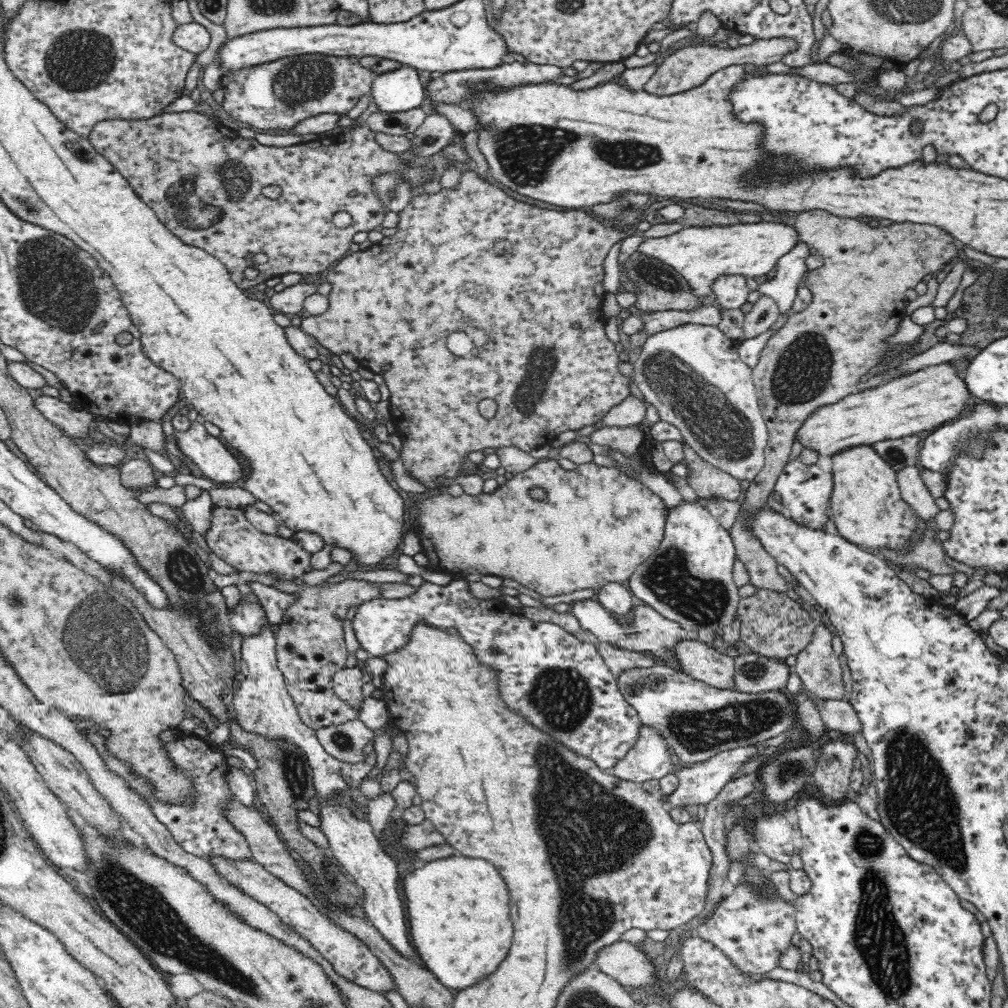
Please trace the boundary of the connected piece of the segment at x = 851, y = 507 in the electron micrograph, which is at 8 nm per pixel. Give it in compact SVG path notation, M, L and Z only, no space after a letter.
M873 445L844 448L830 457L833 466L828 515L835 524L835 533L872 552L880 548L904 548L908 544L908 538L916 530L918 516L902 498L895 470Z

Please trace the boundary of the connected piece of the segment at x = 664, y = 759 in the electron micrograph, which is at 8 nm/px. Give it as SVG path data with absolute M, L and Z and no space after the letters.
M640 722L636 742L614 767L614 776L620 780L637 783L659 780L675 773L686 764L672 765L672 750L657 728Z

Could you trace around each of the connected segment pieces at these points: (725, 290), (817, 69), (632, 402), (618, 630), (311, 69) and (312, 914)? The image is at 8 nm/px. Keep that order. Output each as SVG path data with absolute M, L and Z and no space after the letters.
M728 274L716 276L711 285L711 294L716 297L715 303L728 310L736 310L741 304L748 302L750 294L745 276Z
M780 61L768 64L763 69L773 74L794 74L808 80L829 85L856 82L850 72L843 68L832 66L828 61L822 63L814 62L806 64L806 66L788 66L788 64Z
M630 392L628 396L624 396L624 400L620 400L620 404L611 408L600 422L602 427L633 426L644 420L648 407L650 404L644 396L639 398Z
M585 599L583 601L576 601L571 605L571 613L579 620L580 627L584 630L589 630L596 636L598 641L610 644L620 649L642 652L642 654L650 655L658 659L659 663L668 664L676 670L682 671L673 658L673 647L682 640L696 639L698 641L704 641L706 645L713 647L712 642L715 638L715 632L687 632L684 628L680 627L680 624L664 618L656 610L652 609L650 605L644 603L643 606L638 604L634 605L631 612L632 618L628 624L620 624L616 618L613 617L613 613L607 611L598 602L592 601L592 599Z
M288 56L280 60L223 71L220 88L224 92L223 109L236 121L260 130L288 130L300 120L321 114L345 116L361 96L371 94L375 75L353 56Z
M214 857L210 863L220 876L238 886L242 892L249 894L257 902L270 908L272 913L276 913L284 924L291 926L300 936L306 937L306 940L309 940L310 944L328 959L333 969L346 977L346 980L379 993L395 989L388 969L379 962L379 958L367 944L364 944L362 939L354 936L354 933L344 930L338 924L332 923L328 916L326 917L307 896L295 891L276 876L264 870L260 863L254 860L236 861L220 859L220 857Z

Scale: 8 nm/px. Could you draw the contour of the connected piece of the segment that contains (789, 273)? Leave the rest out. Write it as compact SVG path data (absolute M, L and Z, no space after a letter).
M800 241L788 254L778 259L776 275L759 285L758 291L768 295L778 305L780 315L787 314L798 296L799 284L809 271L806 259L810 256L810 247Z

